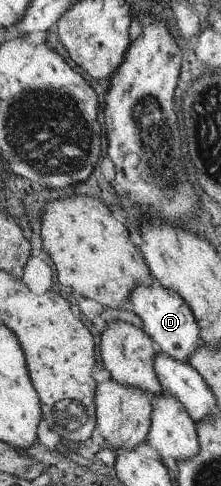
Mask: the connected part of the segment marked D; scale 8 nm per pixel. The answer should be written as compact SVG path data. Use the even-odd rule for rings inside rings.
M153 279L151 285L137 285L129 295L129 303L131 312L141 320L143 333L159 345L159 353L171 357L173 361L187 363L189 355L193 355L193 351L199 347L200 336L199 327L185 301L177 293L163 289Z

